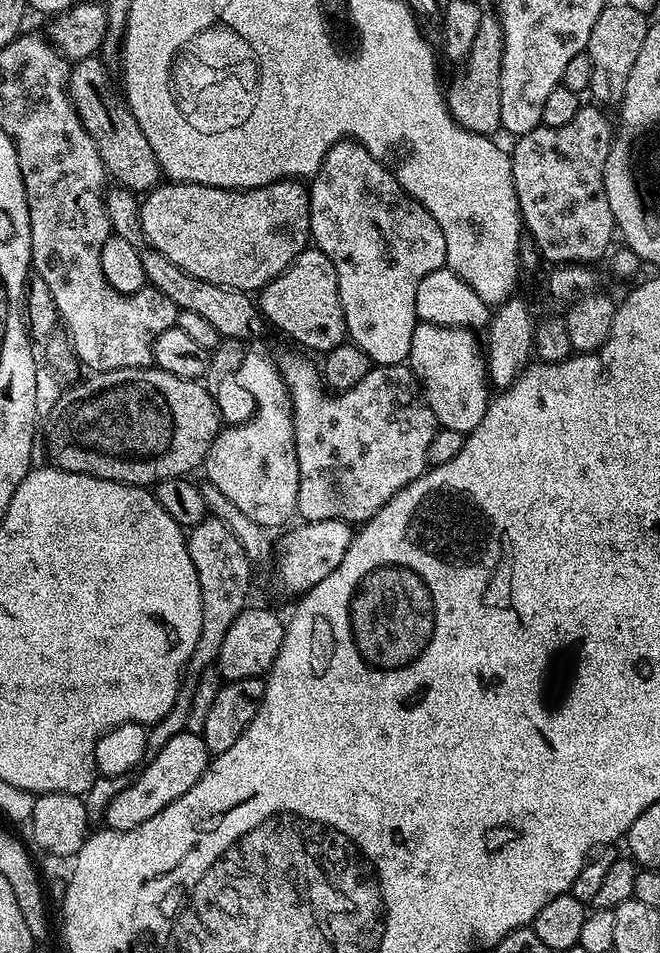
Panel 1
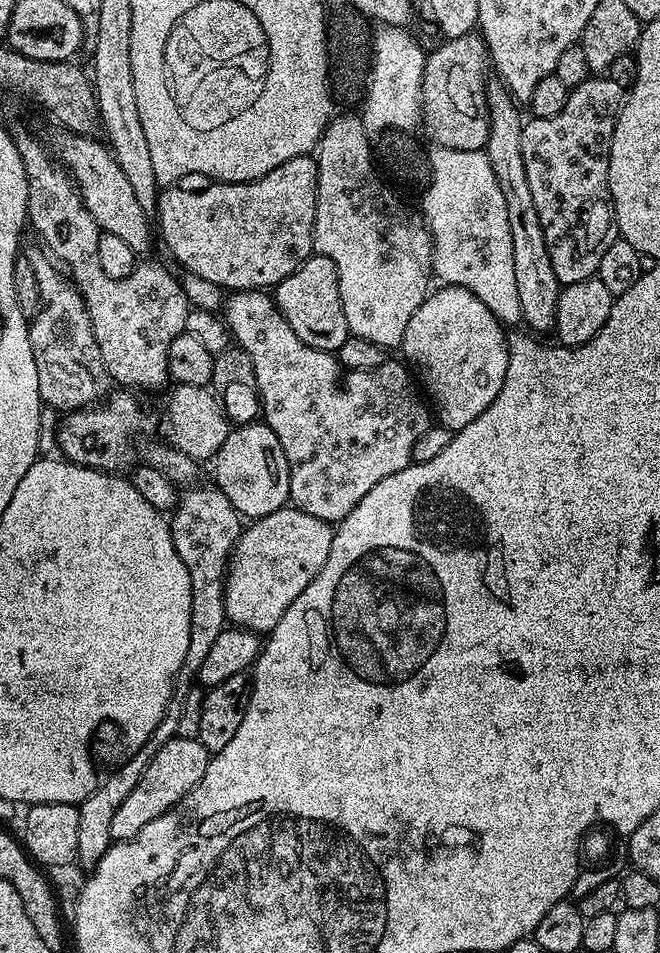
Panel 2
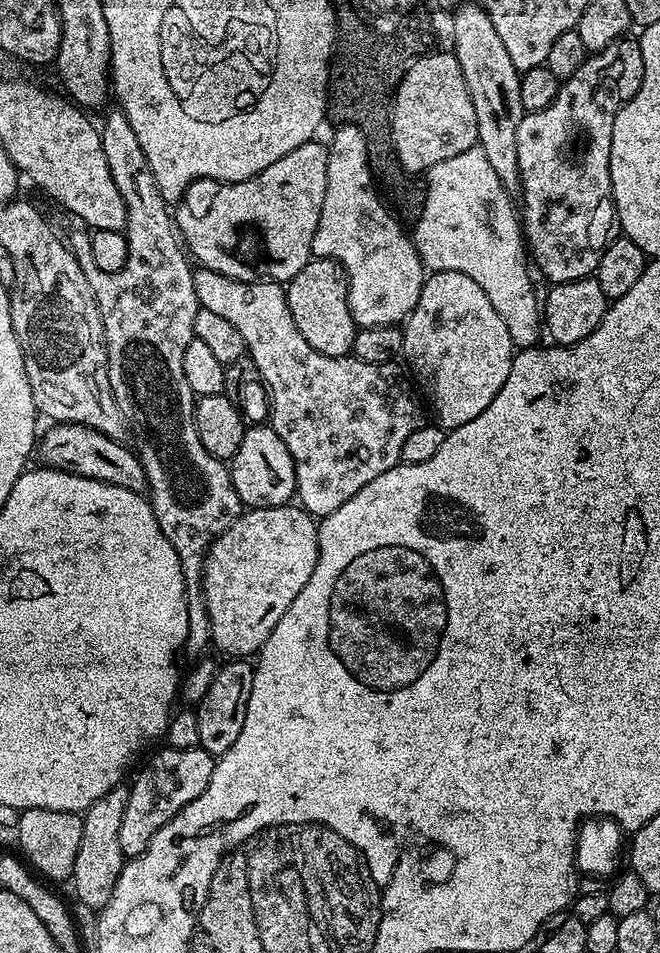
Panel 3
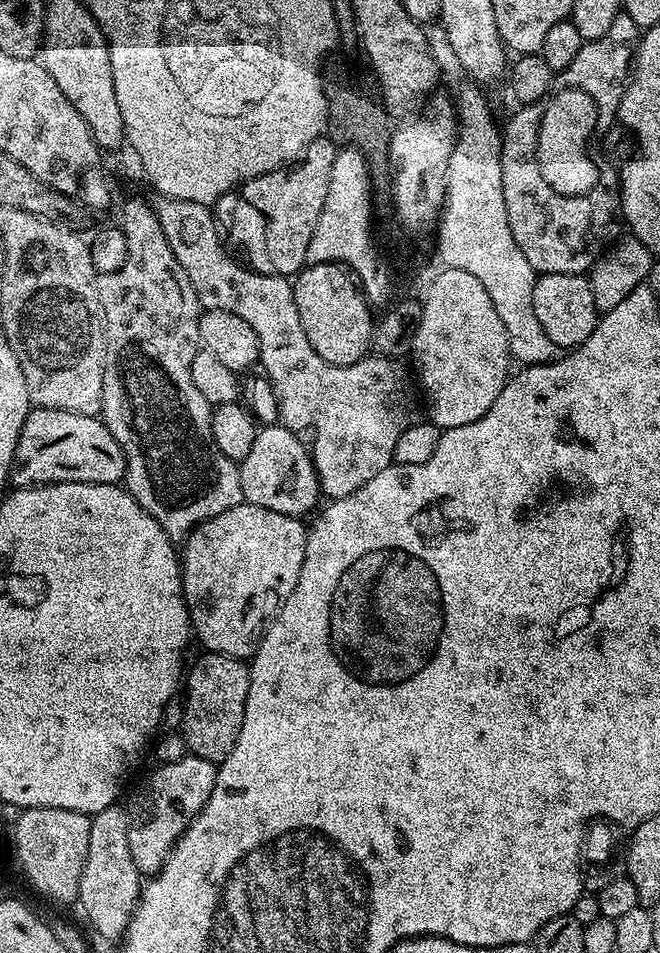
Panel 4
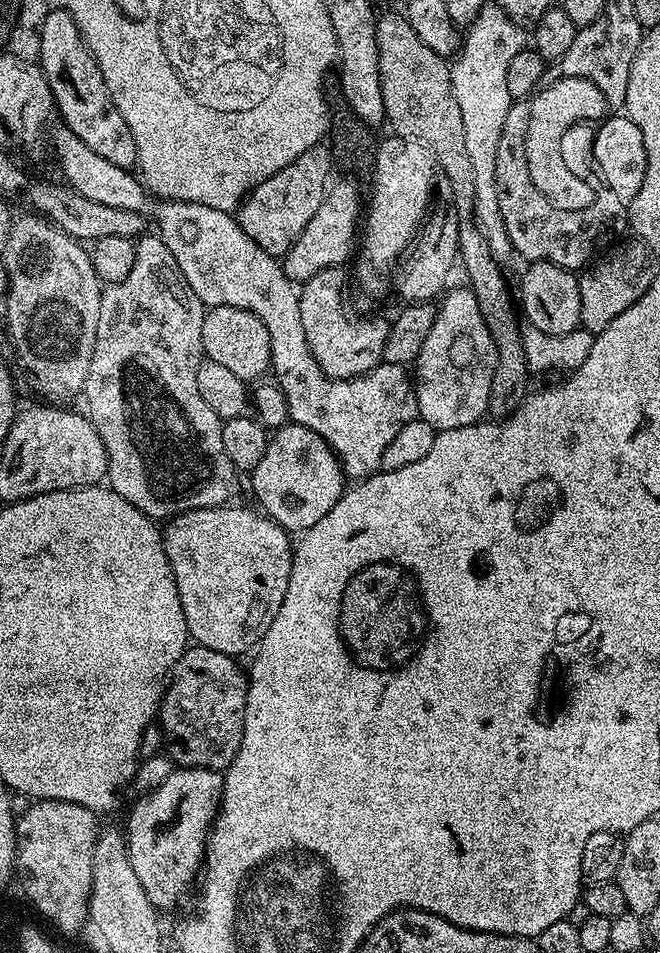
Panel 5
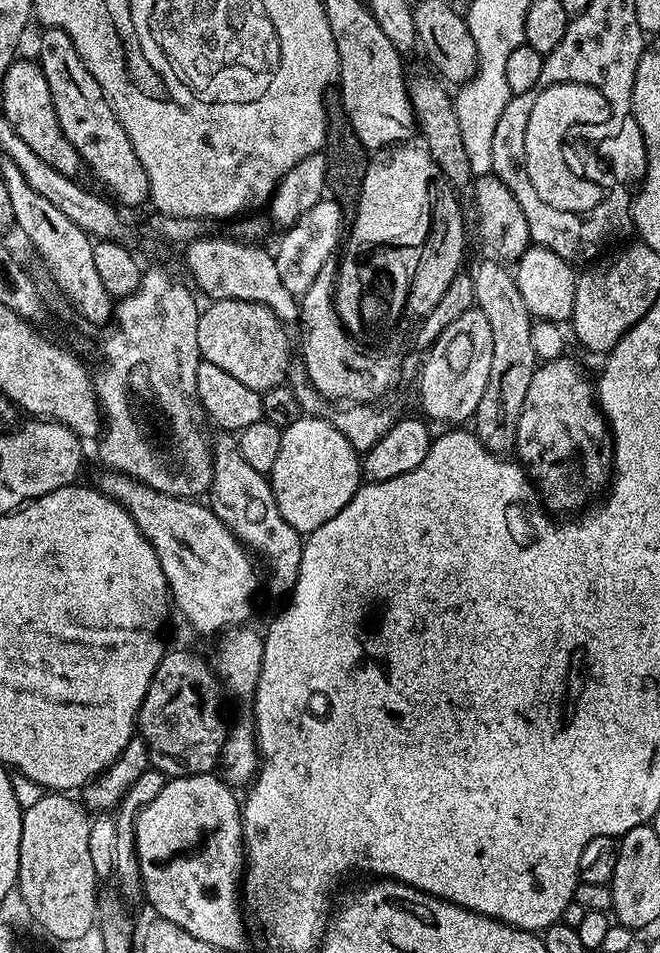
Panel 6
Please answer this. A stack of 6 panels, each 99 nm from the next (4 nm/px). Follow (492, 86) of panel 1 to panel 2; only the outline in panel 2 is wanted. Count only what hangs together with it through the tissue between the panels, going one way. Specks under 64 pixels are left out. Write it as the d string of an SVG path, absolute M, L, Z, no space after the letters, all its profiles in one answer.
M479 31L462 34L462 38L444 40L424 58L420 87L422 128L433 145L454 150L479 152L488 141L488 107L486 106L486 45Z

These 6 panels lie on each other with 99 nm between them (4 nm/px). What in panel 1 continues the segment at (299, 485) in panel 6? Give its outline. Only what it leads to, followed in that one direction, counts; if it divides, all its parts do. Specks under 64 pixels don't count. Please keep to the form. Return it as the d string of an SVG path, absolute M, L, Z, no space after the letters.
M246 353L238 375L246 390L254 394L256 413L245 424L221 427L206 454L202 472L206 479L218 486L218 490L222 490L222 494L226 494L226 498L230 498L230 502L234 502L234 506L238 506L238 510L242 510L242 514L246 514L246 518L254 518L254 522L269 530L283 529L289 523L287 520L297 515L298 502L292 399L288 397L288 388L276 371L276 361L271 355Z

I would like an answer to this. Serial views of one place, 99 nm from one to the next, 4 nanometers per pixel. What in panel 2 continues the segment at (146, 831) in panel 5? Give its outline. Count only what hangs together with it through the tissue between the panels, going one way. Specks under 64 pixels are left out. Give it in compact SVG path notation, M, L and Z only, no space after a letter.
M176 735L170 742L166 742L166 746L162 746L162 750L154 754L150 766L146 766L146 774L142 774L142 782L138 782L138 786L130 790L130 795L114 813L114 819L110 822L113 841L133 840L138 830L146 826L146 822L154 822L154 818L174 808L182 797L190 794L194 786L198 786L198 782L202 782L209 759L210 753L206 750L206 746L202 746L199 738L191 740Z

